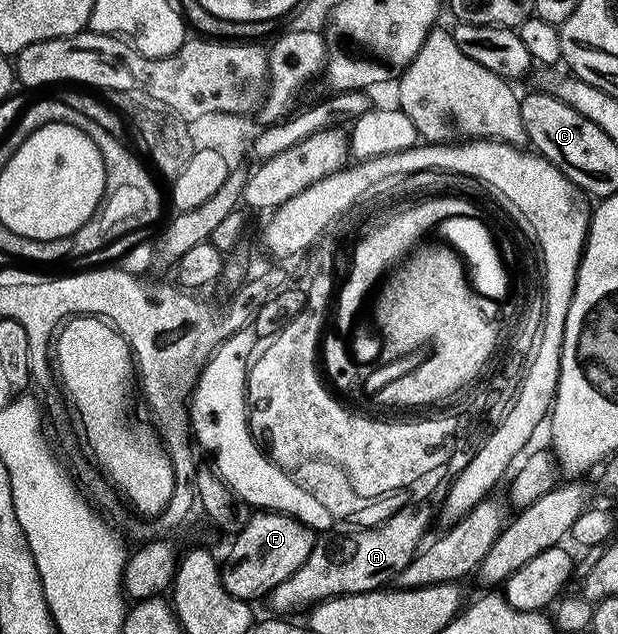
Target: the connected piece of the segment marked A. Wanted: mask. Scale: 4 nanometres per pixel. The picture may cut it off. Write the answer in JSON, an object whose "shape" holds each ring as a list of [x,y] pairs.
{"shape":[[[403,507],[400,511],[392,510],[383,523],[373,527],[359,525],[356,531],[347,531],[344,535],[320,534],[305,565],[301,565],[301,569],[297,569],[289,581],[281,581],[281,585],[271,591],[269,602],[275,610],[272,612],[279,617],[291,617],[294,611],[306,612],[326,599],[369,593],[394,584],[397,573],[401,573],[401,569],[413,561],[421,544],[428,538],[427,530],[430,527],[429,508]]]}

